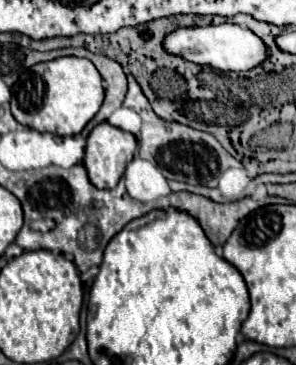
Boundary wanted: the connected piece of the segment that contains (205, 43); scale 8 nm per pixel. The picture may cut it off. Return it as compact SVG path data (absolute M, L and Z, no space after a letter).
M222 23L206 27L178 27L164 35L164 51L196 65L208 65L218 71L248 71L266 59L266 47L258 35L240 25Z

